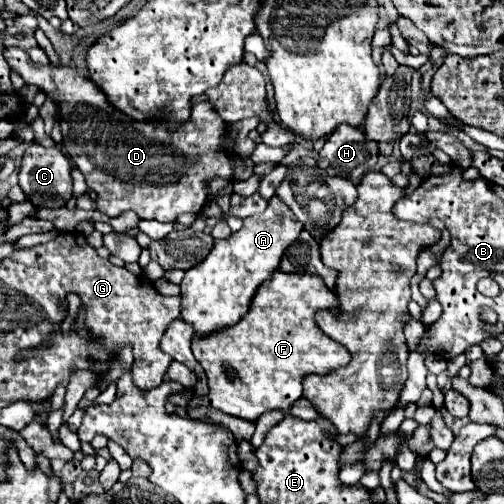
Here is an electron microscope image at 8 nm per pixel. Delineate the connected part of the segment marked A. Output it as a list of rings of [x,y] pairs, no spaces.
[[[274,196],[262,214],[248,216],[238,232],[226,240],[216,240],[208,258],[188,270],[180,282],[180,318],[194,326],[194,336],[214,334],[220,328],[228,328],[244,318],[258,286],[268,282],[280,268],[284,250],[298,238],[300,232],[302,224],[296,220],[292,210]]]

